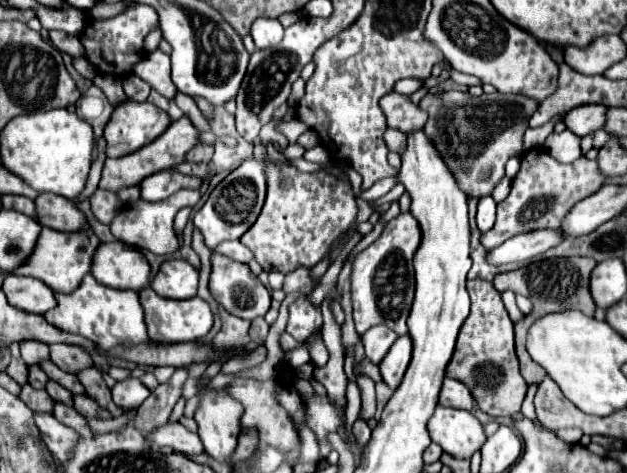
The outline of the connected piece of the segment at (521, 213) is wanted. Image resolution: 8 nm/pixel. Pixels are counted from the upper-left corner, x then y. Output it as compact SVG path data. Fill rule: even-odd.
M543 147L529 149L521 155L521 169L513 179L509 197L497 205L495 227L483 233L481 243L487 249L495 249L497 245L505 243L515 235L529 233L535 229L547 229L547 227L555 229L561 225L561 221L575 203L599 191L603 183L605 183L605 175L597 169L597 163L587 159L585 155L579 157L575 163L565 165L549 157L547 149Z

